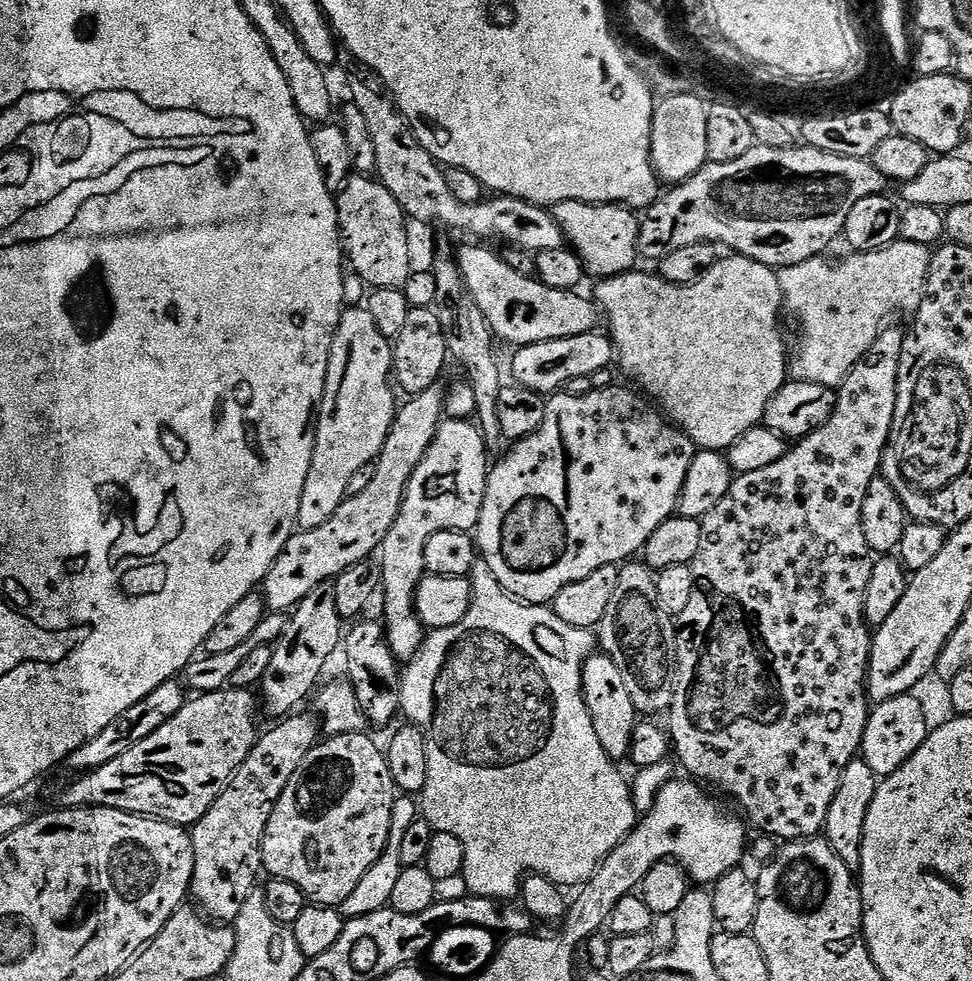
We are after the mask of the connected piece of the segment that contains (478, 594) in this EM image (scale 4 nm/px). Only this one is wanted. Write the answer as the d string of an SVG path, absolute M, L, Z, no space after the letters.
M477 562L472 568L470 579L472 605L470 610L466 610L466 618L462 618L462 622L454 626L429 631L424 637L424 645L407 661L400 678L399 711L404 716L408 715L407 719L421 729L428 745L426 782L422 791L424 801L419 801L419 811L423 820L430 822L433 830L454 834L454 838L462 842L466 850L462 881L468 887L465 889L473 896L505 902L515 901L519 897L520 886L524 883L526 874L545 876L561 886L583 886L596 873L600 863L631 834L638 823L629 781L624 781L623 774L616 772L617 765L602 750L598 734L594 734L594 722L584 701L582 670L588 657L597 651L597 633L591 628L566 626L566 622L562 622L562 618L558 618L558 614L551 607L525 604L523 600L508 595L494 578L488 565L483 562Z

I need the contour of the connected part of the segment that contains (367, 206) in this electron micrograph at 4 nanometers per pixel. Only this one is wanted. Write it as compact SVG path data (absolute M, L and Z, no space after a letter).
M353 175L336 196L340 211L340 239L351 271L369 289L403 290L414 271L412 248L408 245L408 228L403 207L390 190L372 176Z

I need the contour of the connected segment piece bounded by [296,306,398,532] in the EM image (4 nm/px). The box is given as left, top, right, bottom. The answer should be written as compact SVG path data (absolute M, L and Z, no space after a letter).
M345 307L332 339L324 397L320 399L320 407L314 417L314 454L310 458L310 474L306 474L306 486L302 486L302 502L298 502L296 523L299 531L314 530L322 526L322 522L330 522L338 506L349 495L353 487L352 479L380 457L398 407L398 399L392 390L394 391L393 345L378 330L367 307Z

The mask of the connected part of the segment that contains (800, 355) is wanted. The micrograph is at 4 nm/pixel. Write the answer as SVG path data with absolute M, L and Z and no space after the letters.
M903 238L896 240L893 244L888 244L885 248L879 248L873 252L858 252L848 254L845 260L824 260L823 255L810 258L806 262L798 262L789 268L779 269L780 289L784 295L784 303L787 311L792 311L794 315L800 319L800 349L795 349L794 359L790 364L790 372L797 380L805 380L806 382L818 382L822 386L830 386L836 388L843 384L845 378L852 373L853 368L863 360L864 355L870 350L870 346L880 337L882 329L885 327L887 316L892 316L895 312L909 312L915 314L920 311L920 303L924 301L924 288L928 284L928 267L932 261L933 249L926 245L919 245L918 242L912 242Z

